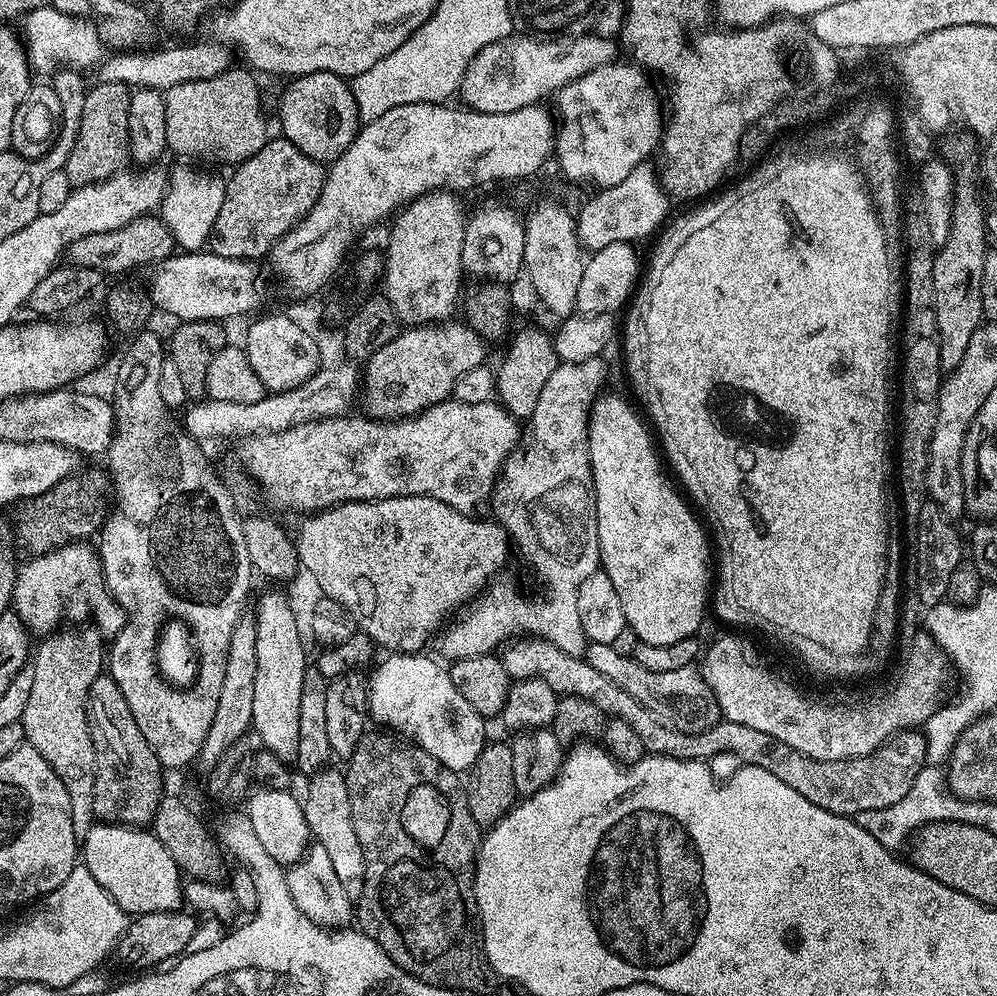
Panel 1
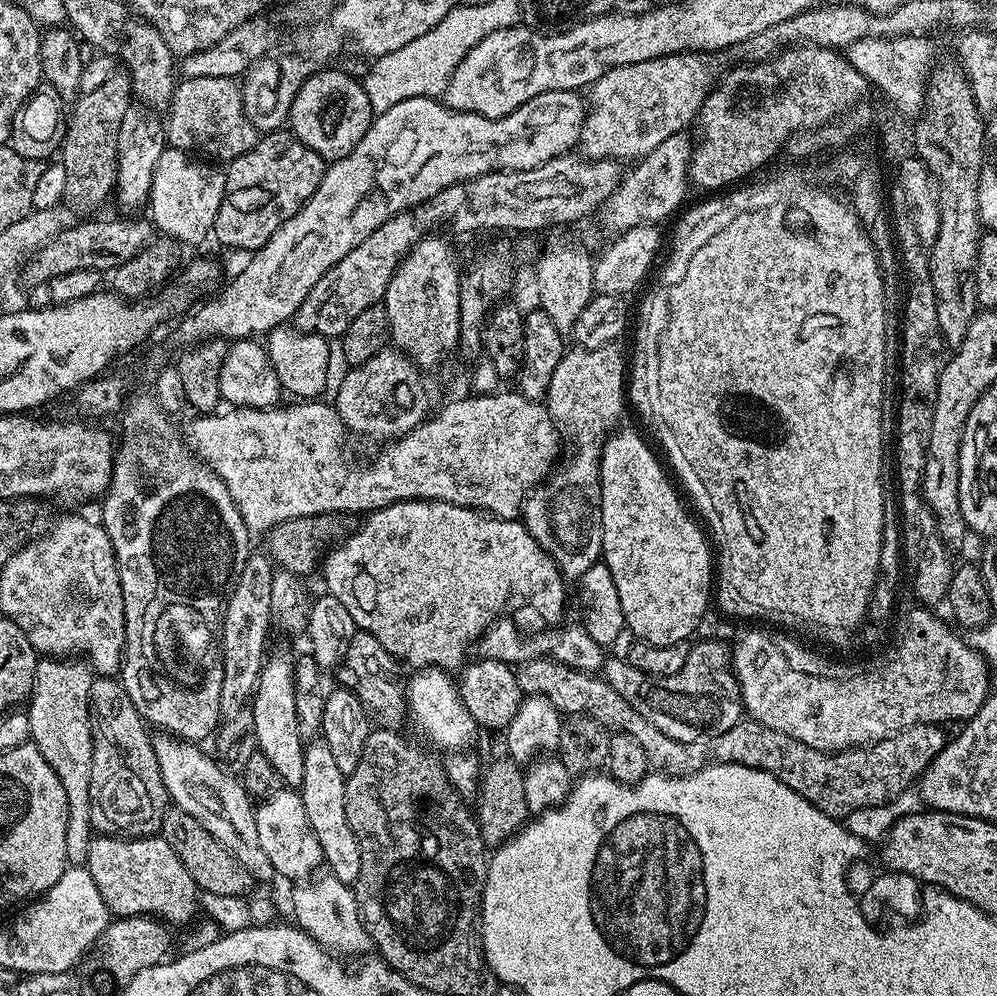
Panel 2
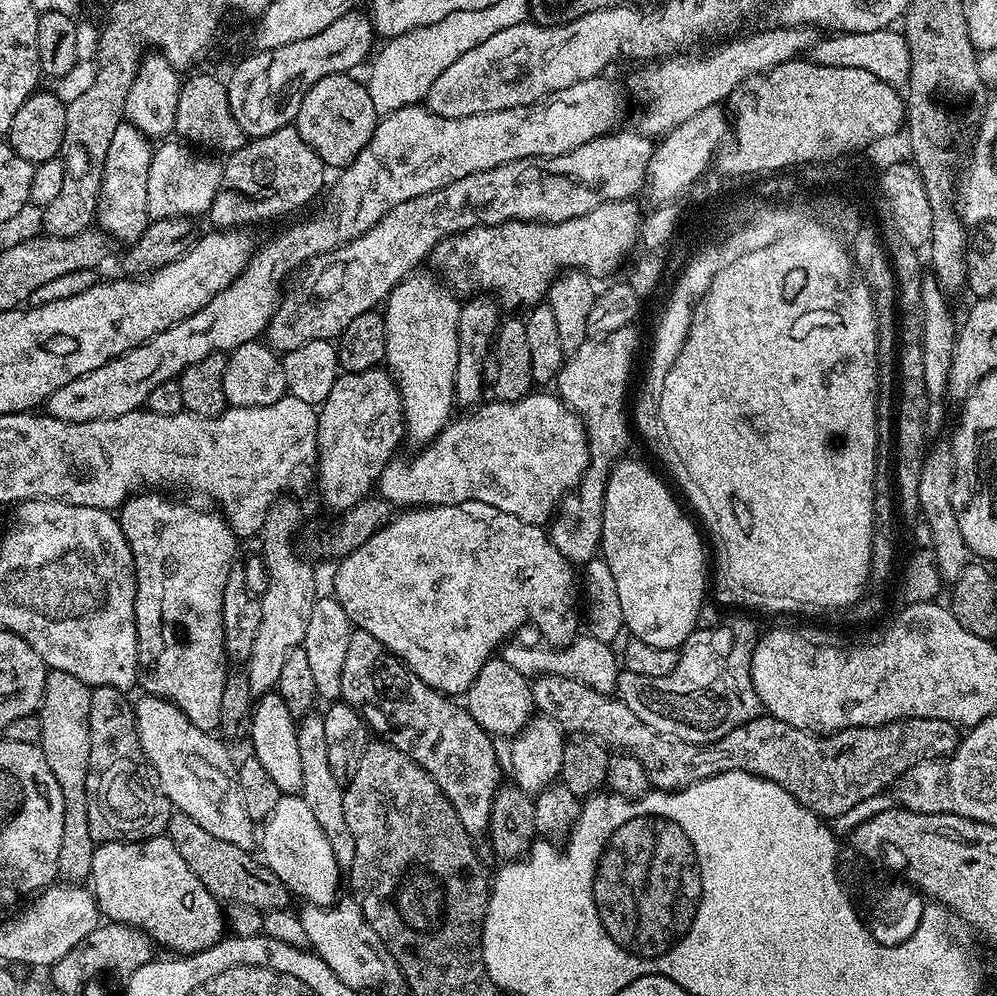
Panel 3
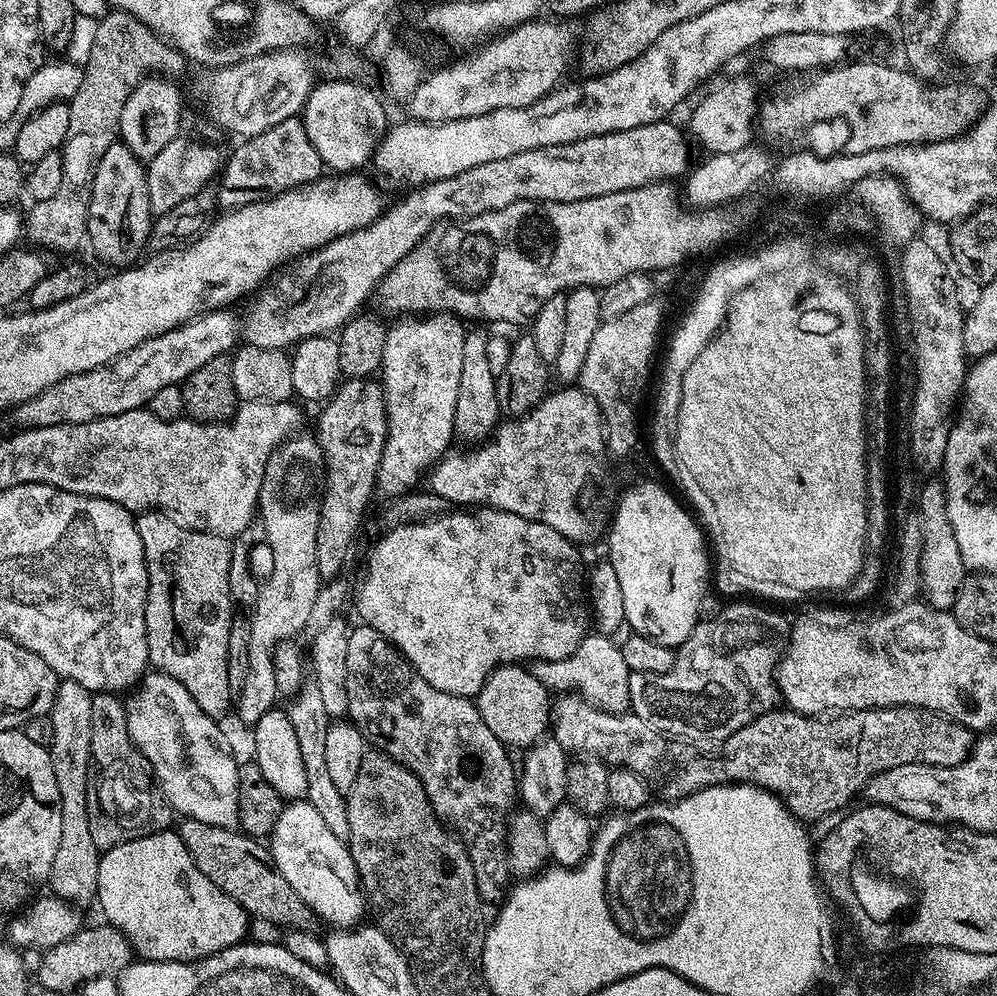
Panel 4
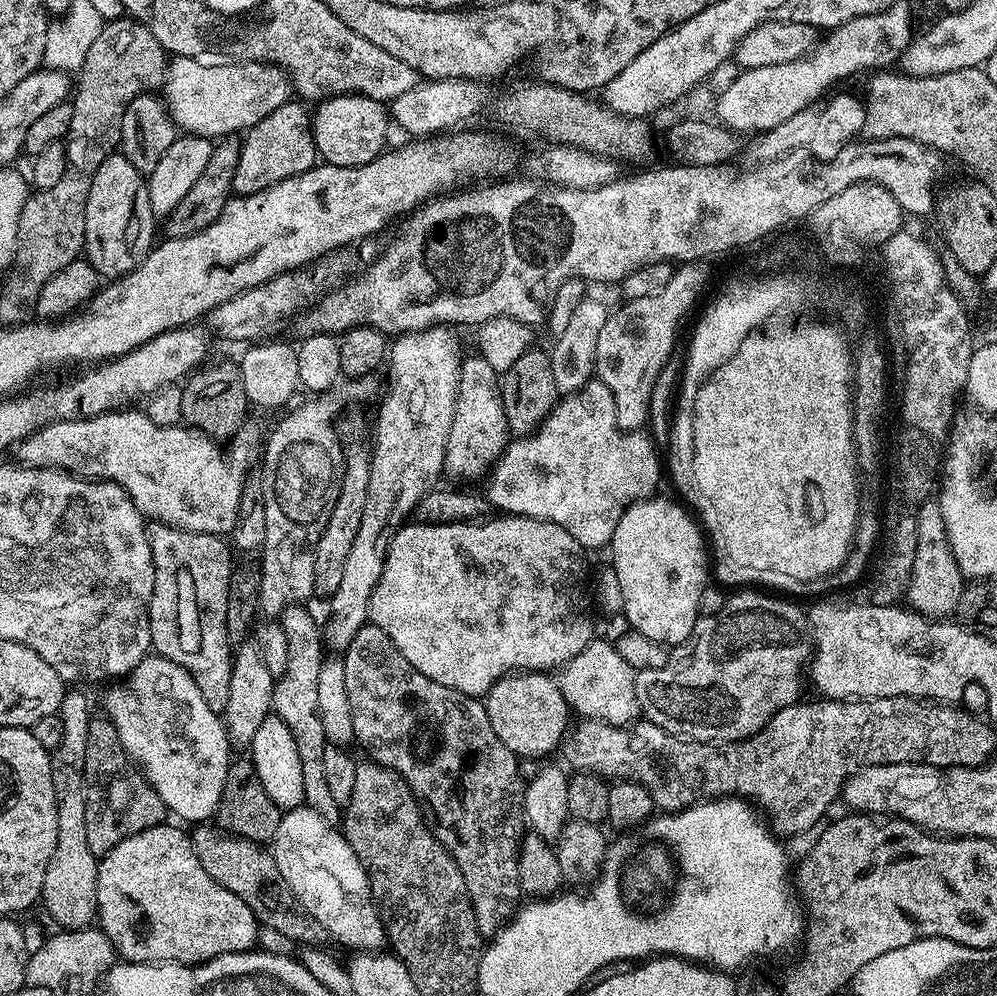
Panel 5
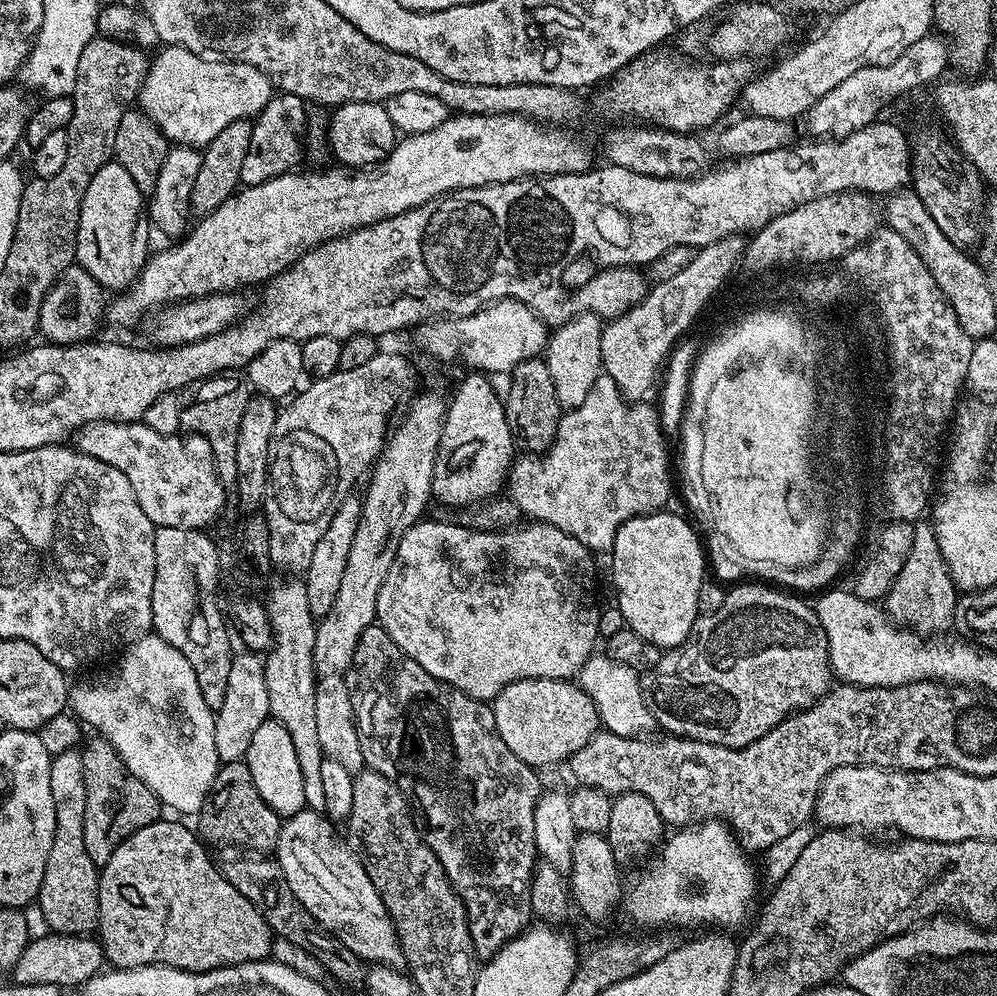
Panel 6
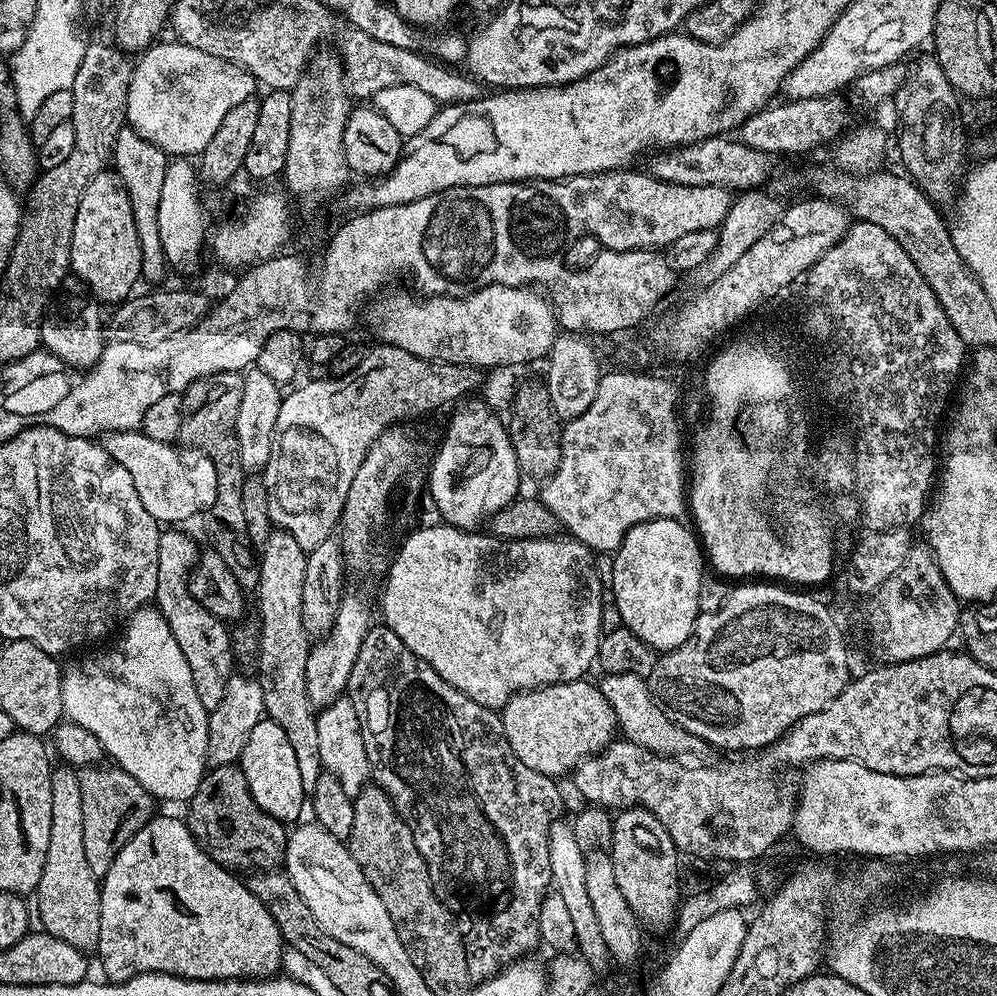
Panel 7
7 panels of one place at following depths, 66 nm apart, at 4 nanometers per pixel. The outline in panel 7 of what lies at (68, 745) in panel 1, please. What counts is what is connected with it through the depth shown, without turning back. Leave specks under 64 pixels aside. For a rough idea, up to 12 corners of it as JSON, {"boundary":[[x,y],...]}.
{"boundary":[[50,778],[50,847],[34,893],[43,931],[92,954],[101,881],[86,862],[82,786]]}

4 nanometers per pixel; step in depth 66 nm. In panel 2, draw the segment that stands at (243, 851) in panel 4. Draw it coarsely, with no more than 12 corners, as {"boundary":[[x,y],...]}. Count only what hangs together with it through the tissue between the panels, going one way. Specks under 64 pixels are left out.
{"boundary":[[172,806],[159,835],[200,892],[244,896],[248,868]]}

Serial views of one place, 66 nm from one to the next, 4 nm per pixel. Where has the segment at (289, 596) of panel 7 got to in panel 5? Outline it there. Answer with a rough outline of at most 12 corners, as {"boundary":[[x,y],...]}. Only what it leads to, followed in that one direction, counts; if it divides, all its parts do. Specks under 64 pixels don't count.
{"boundary":[[304,606],[285,608],[286,674],[271,711],[294,734],[304,804],[342,820],[322,754],[318,718],[322,628]]}

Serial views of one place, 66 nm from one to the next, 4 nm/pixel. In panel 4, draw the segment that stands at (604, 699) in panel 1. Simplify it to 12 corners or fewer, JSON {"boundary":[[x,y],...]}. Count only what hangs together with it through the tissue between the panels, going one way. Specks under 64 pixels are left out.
{"boundary":[[560,694],[569,754],[675,802],[773,792],[801,822],[894,766],[960,764],[965,724],[924,708],[763,712],[711,746]]}

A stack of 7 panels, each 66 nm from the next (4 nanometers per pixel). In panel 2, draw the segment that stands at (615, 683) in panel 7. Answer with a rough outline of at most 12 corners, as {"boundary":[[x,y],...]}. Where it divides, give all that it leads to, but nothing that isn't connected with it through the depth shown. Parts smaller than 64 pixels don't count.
{"boundary":[[514,621],[485,628],[483,659],[519,666],[547,658],[603,669],[605,649],[579,623],[520,636]]}

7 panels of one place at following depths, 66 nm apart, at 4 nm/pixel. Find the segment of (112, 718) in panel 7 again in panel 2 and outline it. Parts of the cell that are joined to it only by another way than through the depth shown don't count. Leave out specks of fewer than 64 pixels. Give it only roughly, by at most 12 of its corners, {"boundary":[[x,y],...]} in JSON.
{"boundary":[[199,743],[152,745],[168,799],[222,846],[256,841],[253,797]]}

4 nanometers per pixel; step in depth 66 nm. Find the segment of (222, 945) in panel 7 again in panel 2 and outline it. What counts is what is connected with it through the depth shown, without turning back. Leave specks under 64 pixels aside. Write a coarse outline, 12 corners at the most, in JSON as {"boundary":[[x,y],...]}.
{"boundary":[[97,835],[86,865],[113,917],[198,916],[159,835]]}

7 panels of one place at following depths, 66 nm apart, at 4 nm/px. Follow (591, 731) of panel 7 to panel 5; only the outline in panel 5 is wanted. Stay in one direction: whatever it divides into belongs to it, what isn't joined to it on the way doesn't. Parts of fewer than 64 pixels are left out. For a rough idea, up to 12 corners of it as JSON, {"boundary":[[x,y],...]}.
{"boundary":[[513,672],[482,703],[517,758],[551,757],[570,728],[555,679]]}

